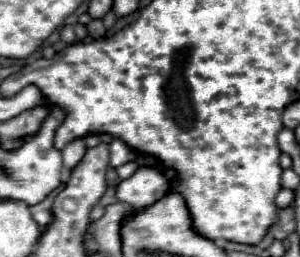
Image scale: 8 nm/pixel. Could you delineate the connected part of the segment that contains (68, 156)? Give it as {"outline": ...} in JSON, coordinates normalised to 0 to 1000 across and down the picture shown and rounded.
{"outline":[[[257,537],[210,576],[210,646],[223,669],[237,669],[270,623],[277,623],[277,545]]]}

